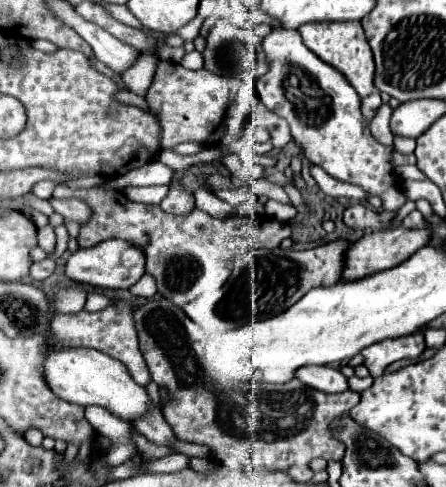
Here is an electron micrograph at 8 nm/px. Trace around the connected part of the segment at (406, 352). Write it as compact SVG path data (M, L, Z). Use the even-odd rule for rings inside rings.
M412 333L404 337L380 341L378 345L370 345L370 349L362 351L364 365L368 367L372 377L380 377L388 365L400 359L418 359L424 351L422 333Z

